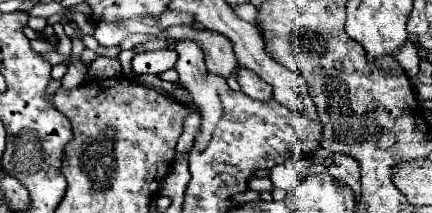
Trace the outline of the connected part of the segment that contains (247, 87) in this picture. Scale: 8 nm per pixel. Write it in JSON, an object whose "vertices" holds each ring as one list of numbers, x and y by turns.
{"vertices":[[238,70,238,84,242,86,242,92,254,100,266,102,272,98,272,88,250,70]]}

